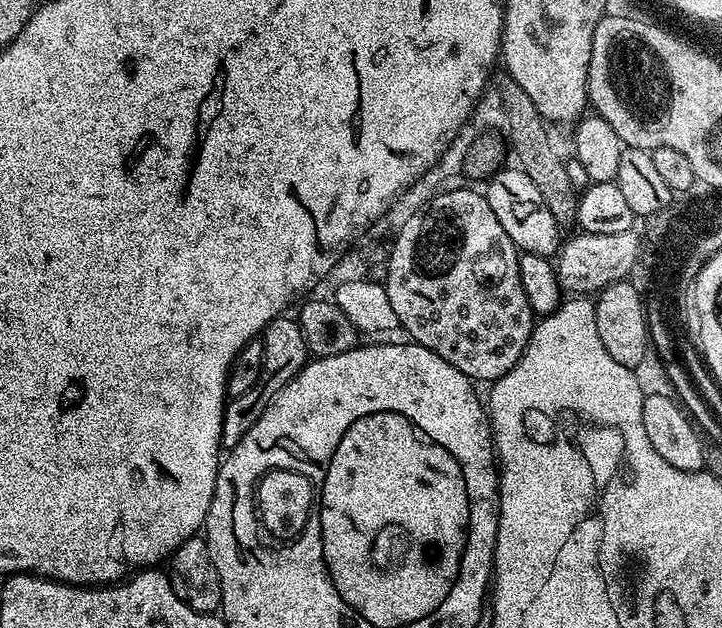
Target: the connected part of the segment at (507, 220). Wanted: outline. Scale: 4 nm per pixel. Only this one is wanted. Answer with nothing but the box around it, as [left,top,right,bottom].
[484,167,562,257]

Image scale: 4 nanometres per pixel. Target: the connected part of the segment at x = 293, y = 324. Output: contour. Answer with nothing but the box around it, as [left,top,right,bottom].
[220,314,310,449]

